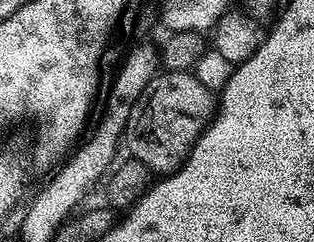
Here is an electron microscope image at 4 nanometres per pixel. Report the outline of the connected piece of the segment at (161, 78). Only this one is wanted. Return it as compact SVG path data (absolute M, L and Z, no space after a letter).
M168 71L155 74L145 85L145 93L131 107L125 132L125 151L141 161L156 176L172 175L189 157L193 145L211 124L217 110L216 96L191 71Z

